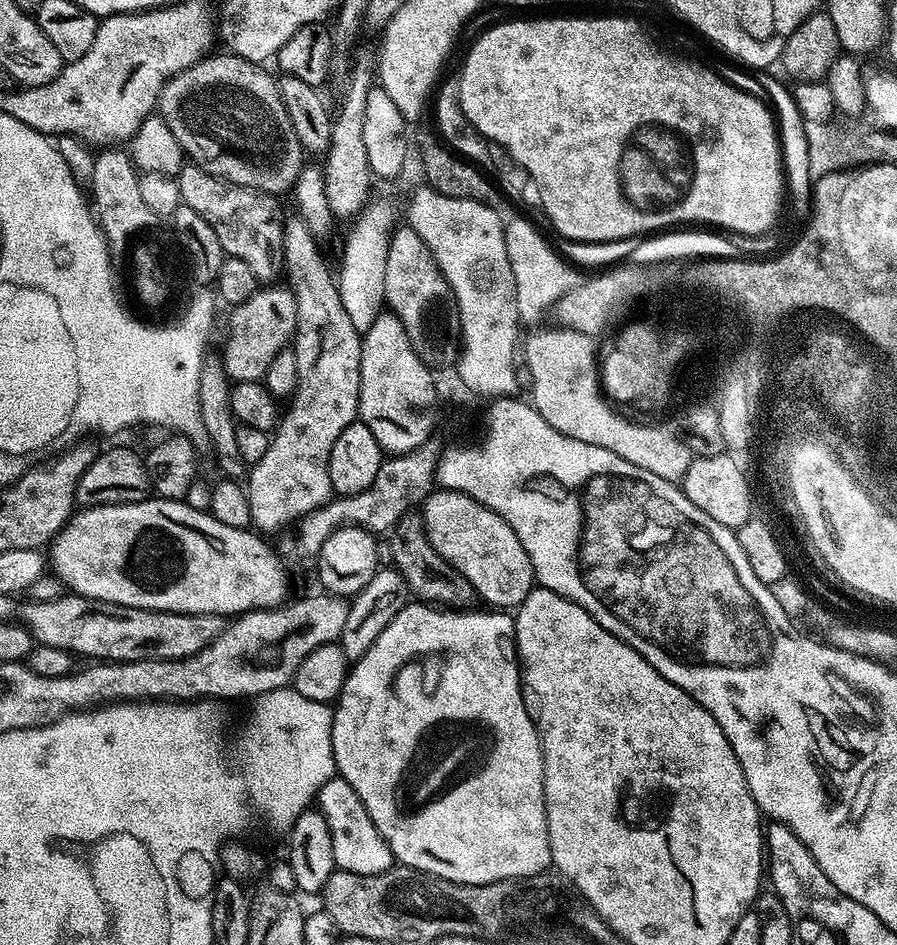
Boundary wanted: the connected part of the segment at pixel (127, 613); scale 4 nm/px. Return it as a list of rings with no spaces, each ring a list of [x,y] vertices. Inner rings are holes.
[[[65,594],[56,601],[29,599],[29,604],[20,608],[19,619],[23,621],[36,644],[58,646],[62,650],[80,656],[93,656],[96,662],[131,662],[134,660],[185,660],[210,646],[224,633],[225,617],[218,614],[182,614],[181,612],[159,612],[149,608],[131,608],[107,604],[101,600],[88,600],[84,596]]]

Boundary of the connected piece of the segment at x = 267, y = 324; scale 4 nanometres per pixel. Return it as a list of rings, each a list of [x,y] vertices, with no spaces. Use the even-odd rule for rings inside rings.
[[[268,286],[257,287],[256,293],[246,302],[235,305],[228,316],[228,337],[224,340],[224,357],[222,363],[224,372],[229,381],[239,382],[241,380],[263,381],[268,372],[270,362],[278,358],[280,352],[285,351],[293,343],[296,335],[296,319],[298,318],[298,306],[296,305],[296,293],[291,287],[284,288],[264,288]]]

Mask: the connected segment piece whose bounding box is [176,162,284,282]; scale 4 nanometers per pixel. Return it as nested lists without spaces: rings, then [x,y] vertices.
[[[191,162],[185,163],[176,181],[183,204],[190,206],[190,210],[198,210],[198,214],[214,226],[224,255],[242,258],[242,262],[254,270],[257,281],[267,281],[264,279],[272,272],[272,252],[280,254],[284,251],[284,216],[276,201],[279,199],[273,193],[259,192],[257,188],[238,184],[226,186],[219,176],[211,176],[199,164]]]

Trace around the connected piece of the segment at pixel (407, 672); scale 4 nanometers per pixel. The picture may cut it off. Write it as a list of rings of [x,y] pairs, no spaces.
[[[410,602],[398,614],[394,614],[394,622],[374,638],[370,650],[362,654],[348,669],[348,677],[342,686],[340,695],[334,704],[332,713],[332,745],[334,746],[334,758],[336,759],[336,771],[339,779],[350,782],[362,798],[374,826],[378,826],[378,834],[388,843],[388,851],[393,857],[396,856],[401,865],[405,868],[417,868],[429,876],[436,876],[440,880],[449,880],[455,884],[489,884],[499,880],[509,880],[515,876],[535,876],[539,877],[540,872],[549,871],[552,855],[550,854],[550,838],[548,837],[548,827],[546,826],[546,806],[544,805],[544,751],[540,748],[542,739],[538,731],[537,721],[528,713],[528,708],[524,705],[525,689],[522,687],[522,665],[516,655],[516,621],[507,611],[504,610],[484,610],[488,612],[472,612],[473,610],[441,610],[427,602]]]

